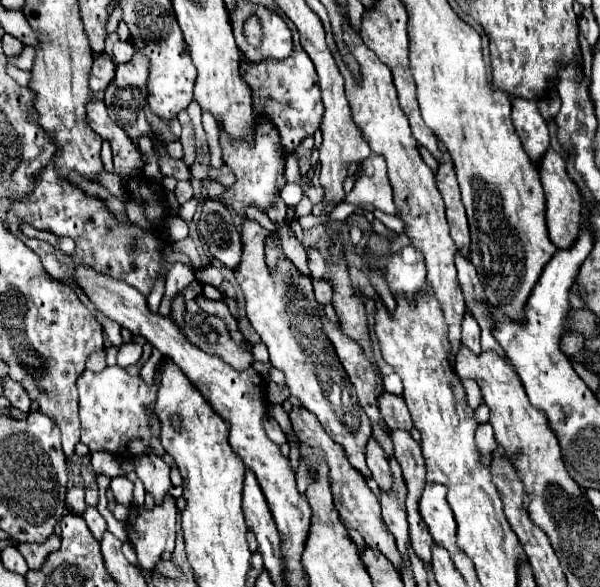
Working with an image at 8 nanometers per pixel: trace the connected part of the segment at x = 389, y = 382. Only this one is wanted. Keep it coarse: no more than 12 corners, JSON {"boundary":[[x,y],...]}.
{"boundary":[[398,374],[384,376],[382,386],[390,394],[402,394]]}

